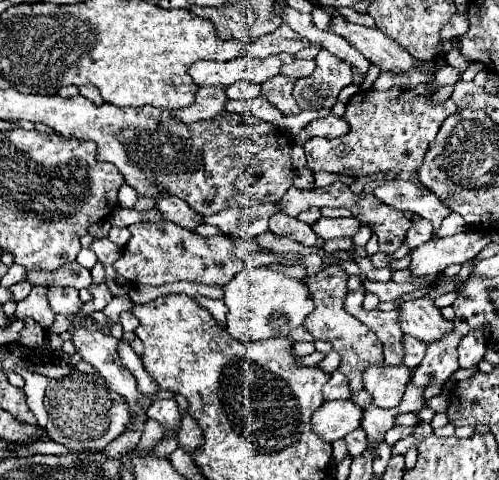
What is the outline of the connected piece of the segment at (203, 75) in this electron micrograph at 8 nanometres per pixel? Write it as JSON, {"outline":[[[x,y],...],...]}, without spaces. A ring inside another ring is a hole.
{"outline":[[[273,54],[267,58],[251,58],[251,56],[239,56],[229,62],[205,62],[199,60],[189,68],[191,78],[199,86],[231,86],[239,80],[253,80],[253,82],[265,82],[281,72],[283,64],[293,62],[295,56],[289,54]]]}

